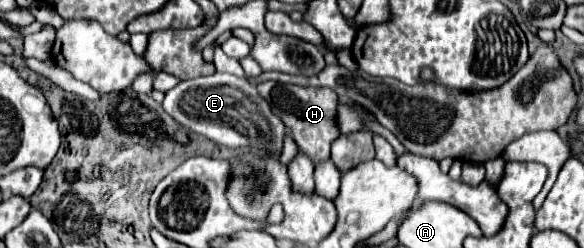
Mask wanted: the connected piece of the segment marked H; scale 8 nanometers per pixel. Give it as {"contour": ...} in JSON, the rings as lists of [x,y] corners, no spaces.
{"contour":[[[260,82],[258,94],[270,104],[272,112],[280,116],[286,128],[292,132],[298,148],[310,156],[310,160],[320,162],[330,158],[330,144],[340,136],[338,132],[338,96],[330,88],[306,88],[294,84],[280,84],[280,82]]]}

